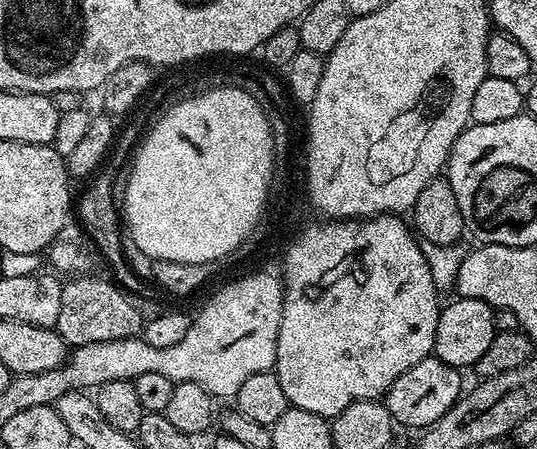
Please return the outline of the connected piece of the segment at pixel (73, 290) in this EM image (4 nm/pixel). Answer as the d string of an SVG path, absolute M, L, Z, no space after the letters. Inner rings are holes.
M74 275L66 279L61 286L63 299L59 306L59 322L55 331L62 336L66 345L111 342L137 336L143 328L143 315L141 316L140 310L129 301L132 299L116 283L108 284L97 276L85 275Z

